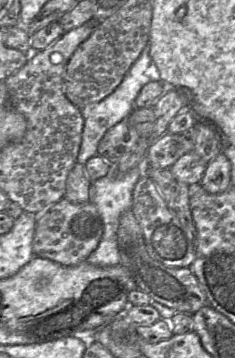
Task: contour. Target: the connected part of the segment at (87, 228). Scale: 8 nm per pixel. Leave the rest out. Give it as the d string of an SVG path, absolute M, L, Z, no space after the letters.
M63 197L38 216L33 253L34 256L47 258L64 266L75 266L86 261L97 248L103 232L102 219L91 201L79 204Z

